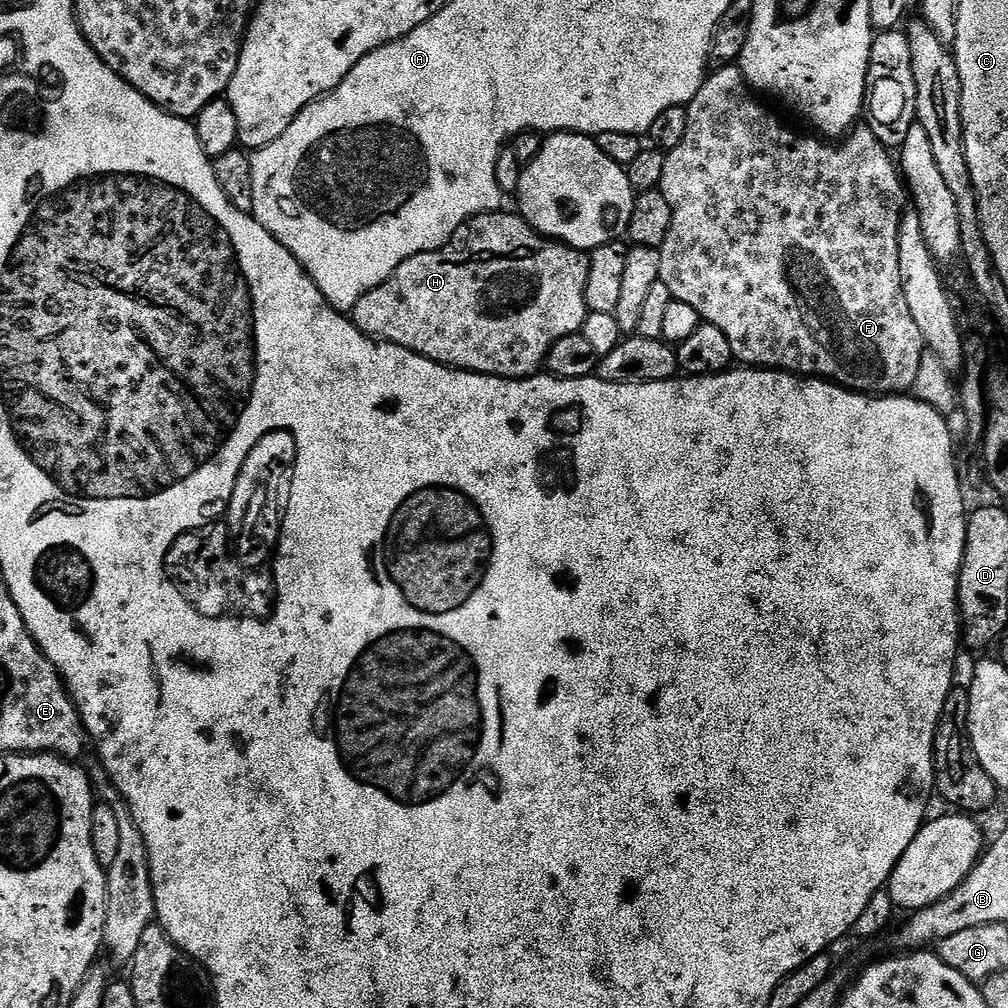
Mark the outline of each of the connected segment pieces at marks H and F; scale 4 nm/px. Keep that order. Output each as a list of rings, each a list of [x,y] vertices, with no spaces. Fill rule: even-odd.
[[[501,210],[499,212],[483,212],[480,216],[473,216],[467,224],[464,224],[459,228],[455,234],[452,235],[450,243],[442,248],[435,248],[433,252],[423,252],[418,254],[414,258],[410,258],[406,262],[402,262],[402,266],[398,266],[398,270],[394,270],[394,274],[388,281],[384,284],[379,284],[374,290],[370,290],[366,294],[362,294],[362,298],[358,298],[356,305],[352,307],[350,313],[350,319],[353,324],[355,324],[358,330],[362,330],[362,334],[366,334],[372,340],[384,340],[387,344],[397,344],[402,346],[406,350],[410,350],[414,354],[422,354],[426,358],[430,358],[434,362],[439,364],[444,364],[448,368],[461,368],[464,372],[477,372],[483,376],[501,376],[507,380],[522,380],[526,376],[537,375],[545,367],[550,350],[556,342],[567,336],[575,336],[577,333],[583,329],[584,320],[588,316],[589,311],[586,306],[586,276],[588,274],[588,256],[585,255],[581,249],[572,248],[569,244],[561,244],[559,240],[549,240],[548,237],[540,235],[540,233],[535,232],[534,229],[529,226],[524,217],[517,214],[515,211],[507,212],[507,210]]]
[[[729,66],[715,69],[705,79],[698,94],[694,94],[692,101],[687,104],[686,138],[682,138],[681,144],[674,146],[674,150],[667,153],[666,166],[662,169],[662,182],[658,189],[666,198],[666,202],[670,202],[670,210],[672,211],[670,234],[666,234],[666,242],[659,248],[661,282],[666,286],[666,290],[670,290],[672,299],[686,302],[686,306],[694,306],[694,310],[698,310],[703,323],[718,326],[718,330],[722,330],[722,334],[726,334],[726,338],[730,338],[733,361],[739,362],[741,365],[749,368],[774,368],[778,372],[791,372],[797,376],[831,380],[833,384],[840,384],[852,392],[862,392],[865,396],[899,396],[911,393],[914,378],[918,378],[918,366],[922,366],[922,354],[926,349],[922,330],[918,330],[918,322],[914,322],[914,318],[910,315],[910,305],[906,303],[906,294],[902,290],[902,270],[898,266],[898,236],[900,234],[900,219],[904,217],[906,211],[906,185],[901,177],[897,161],[893,157],[892,160],[888,157],[891,156],[889,149],[885,148],[882,142],[878,142],[878,138],[874,138],[874,130],[870,130],[867,126],[853,127],[843,142],[829,142],[827,139],[817,138],[815,135],[812,135],[813,137],[792,136],[791,130],[778,117],[771,116],[755,98],[757,99],[750,91],[744,77],[740,75],[739,67]]]

